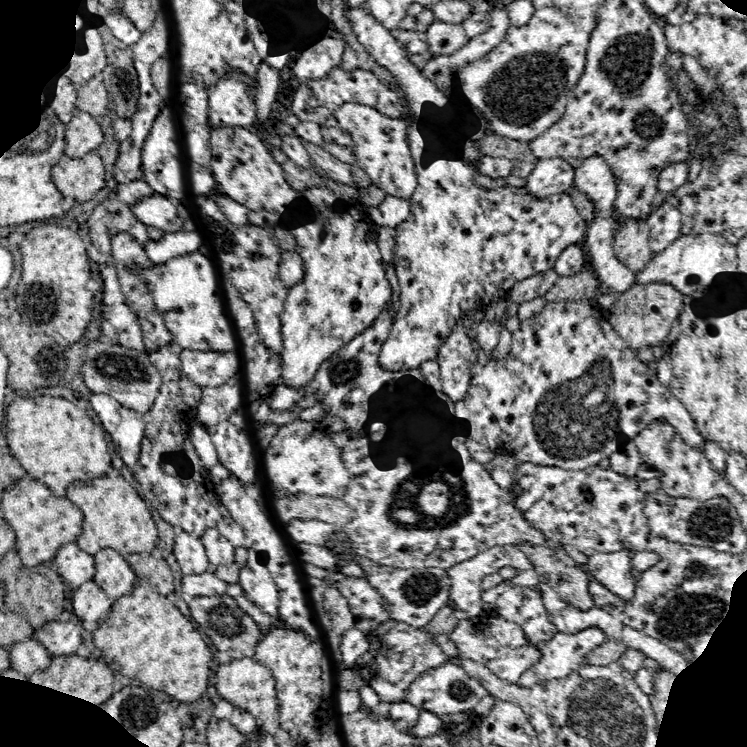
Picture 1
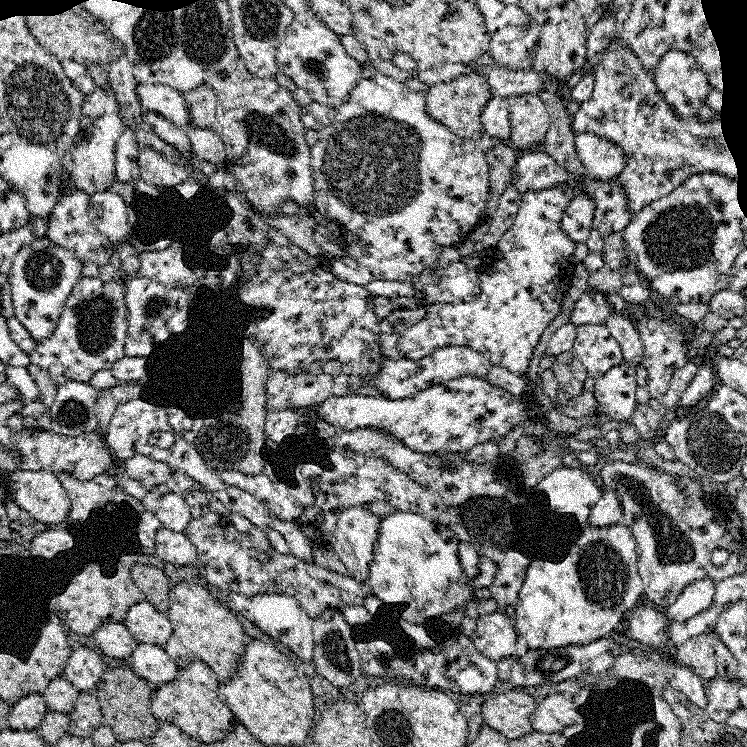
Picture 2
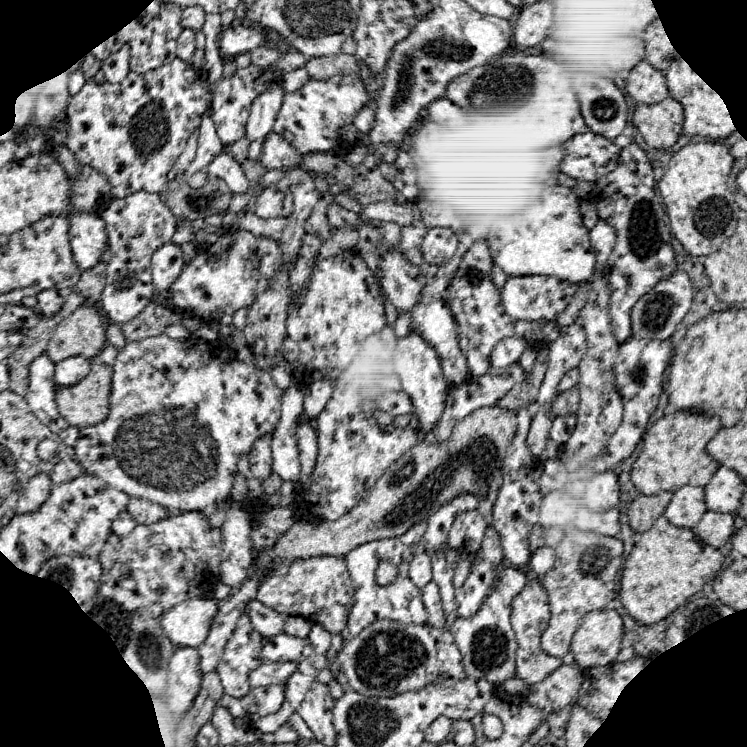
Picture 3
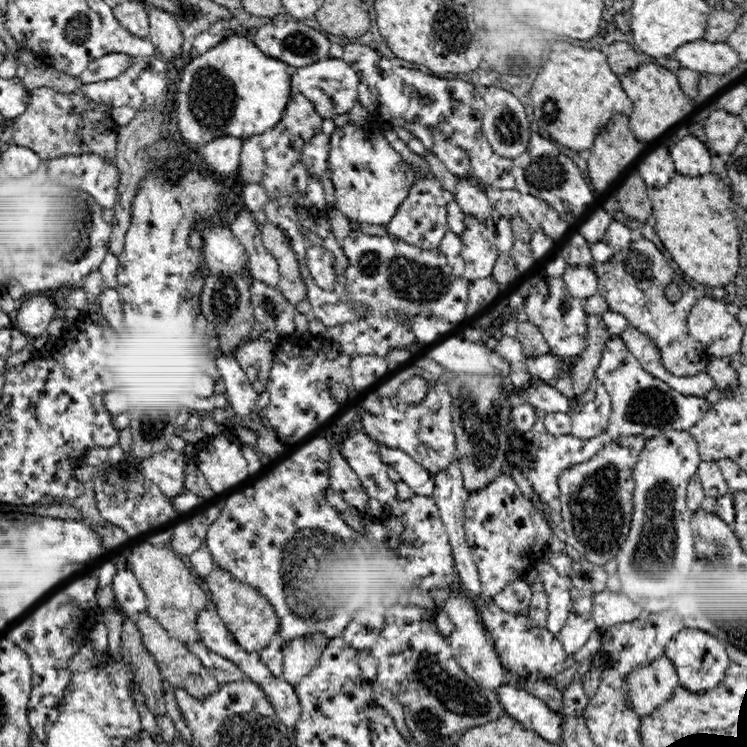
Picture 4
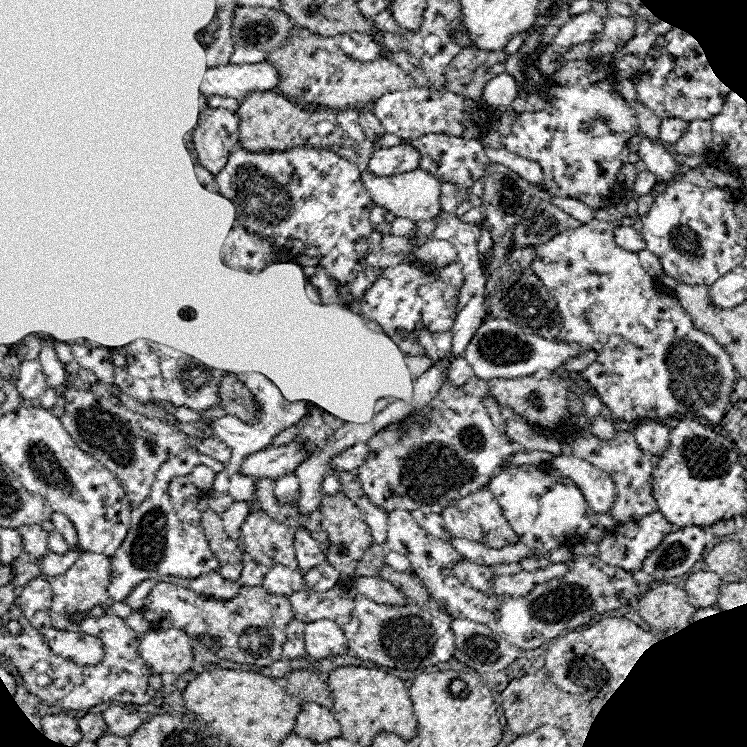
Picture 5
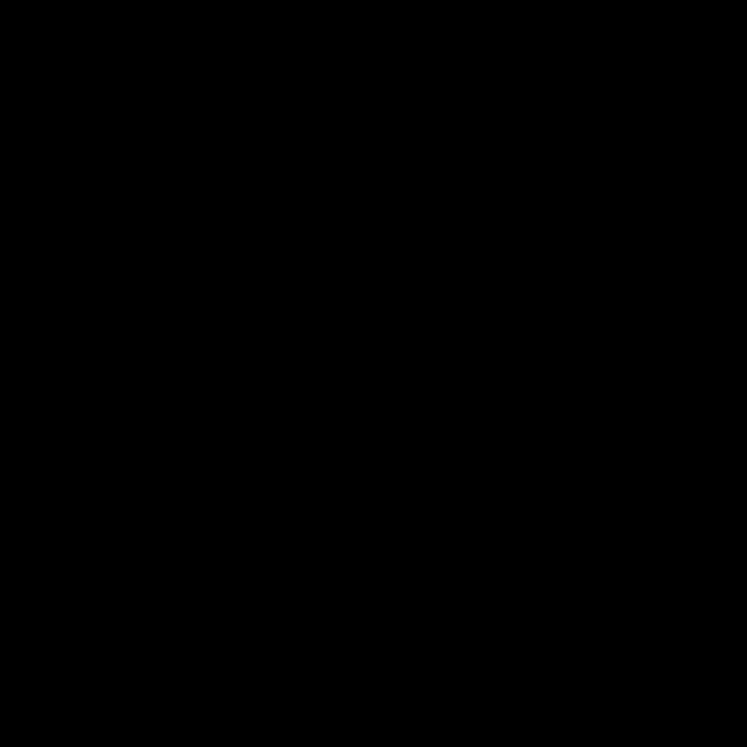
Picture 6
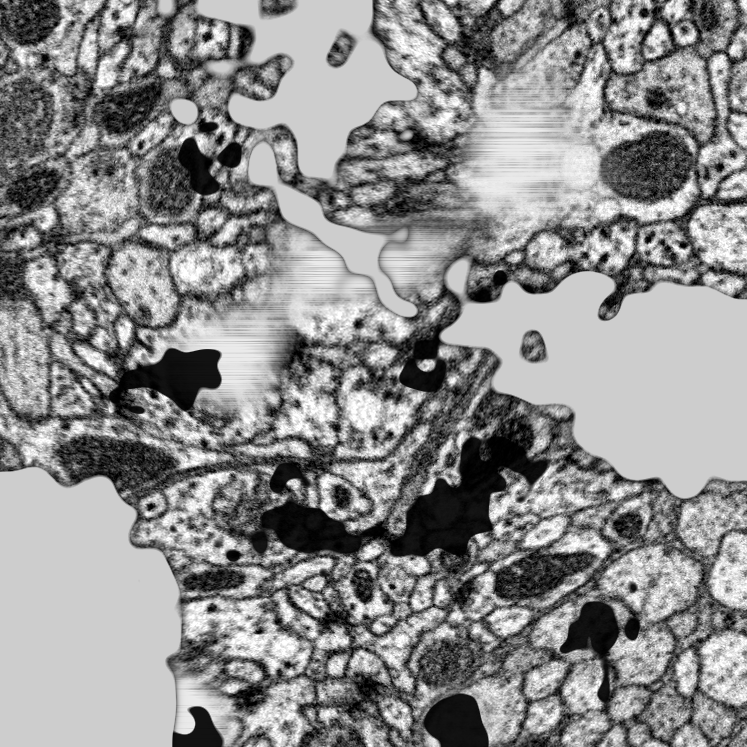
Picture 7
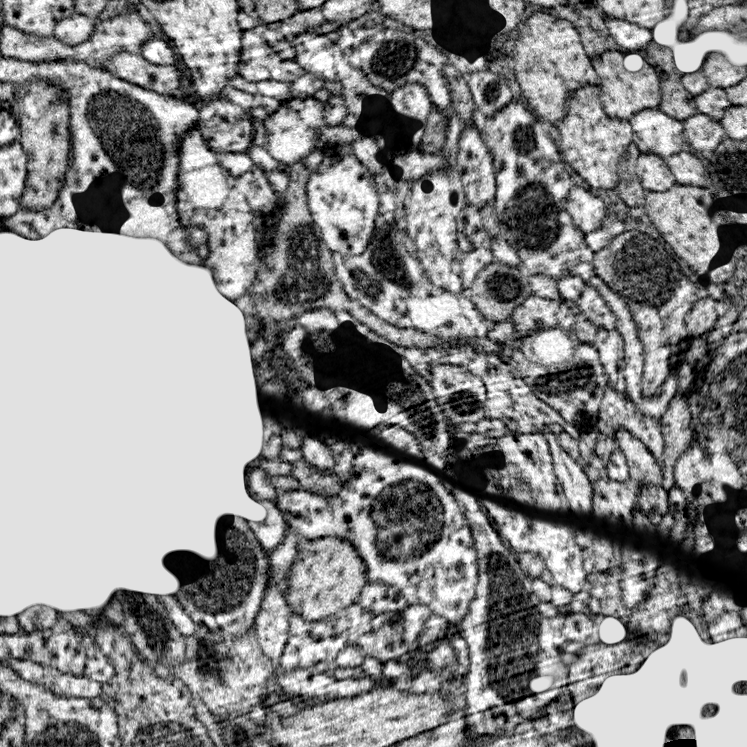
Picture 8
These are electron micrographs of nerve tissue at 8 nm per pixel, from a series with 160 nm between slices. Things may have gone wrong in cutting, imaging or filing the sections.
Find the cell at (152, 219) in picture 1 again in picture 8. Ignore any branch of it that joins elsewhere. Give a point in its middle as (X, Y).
(259, 63)

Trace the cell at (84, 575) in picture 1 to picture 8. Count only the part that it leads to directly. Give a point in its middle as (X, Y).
(658, 134)

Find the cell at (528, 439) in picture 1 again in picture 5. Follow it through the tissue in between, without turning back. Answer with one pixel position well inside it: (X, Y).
(315, 196)

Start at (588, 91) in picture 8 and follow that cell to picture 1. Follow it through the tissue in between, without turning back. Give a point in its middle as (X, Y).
(115, 515)

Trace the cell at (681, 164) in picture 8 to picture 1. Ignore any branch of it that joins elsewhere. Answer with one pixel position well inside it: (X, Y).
(90, 604)

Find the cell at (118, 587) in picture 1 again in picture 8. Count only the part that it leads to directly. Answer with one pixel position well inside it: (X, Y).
(653, 172)

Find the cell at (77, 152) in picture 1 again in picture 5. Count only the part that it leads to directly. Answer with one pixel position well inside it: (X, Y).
(701, 590)

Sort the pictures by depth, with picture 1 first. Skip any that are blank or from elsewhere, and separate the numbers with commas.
1, 2, 3, 4, 5, 7, 8

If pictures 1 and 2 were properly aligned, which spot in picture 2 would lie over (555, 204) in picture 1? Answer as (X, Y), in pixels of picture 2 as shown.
(569, 198)

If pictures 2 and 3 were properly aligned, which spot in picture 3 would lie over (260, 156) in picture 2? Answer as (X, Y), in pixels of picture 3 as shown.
(199, 553)

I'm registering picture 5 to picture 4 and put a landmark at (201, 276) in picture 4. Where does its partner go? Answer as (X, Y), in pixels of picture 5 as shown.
(575, 318)

